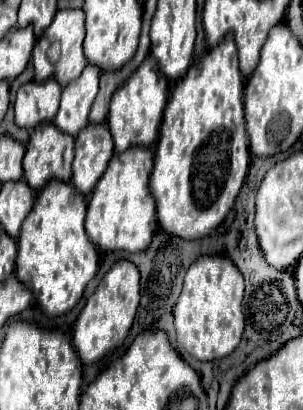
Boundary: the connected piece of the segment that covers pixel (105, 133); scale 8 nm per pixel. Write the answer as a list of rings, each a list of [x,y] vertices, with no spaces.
[[[87,124],[75,136],[75,160],[71,184],[81,192],[89,194],[97,180],[103,176],[111,156],[115,154],[113,138],[107,124]]]

